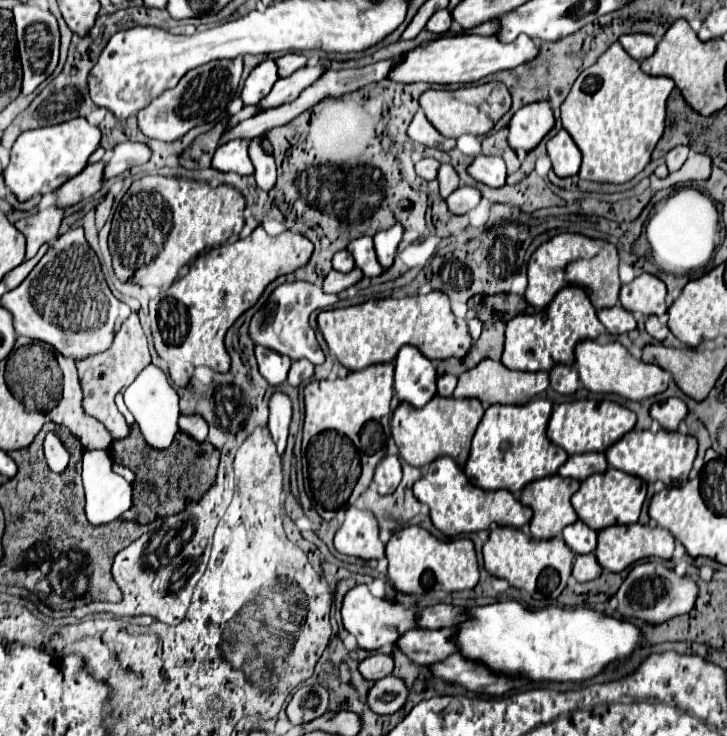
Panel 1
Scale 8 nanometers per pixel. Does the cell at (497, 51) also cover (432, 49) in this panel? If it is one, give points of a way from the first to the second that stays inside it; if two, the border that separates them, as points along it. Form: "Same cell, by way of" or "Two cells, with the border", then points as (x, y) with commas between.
Same cell, by way of (467, 55)

